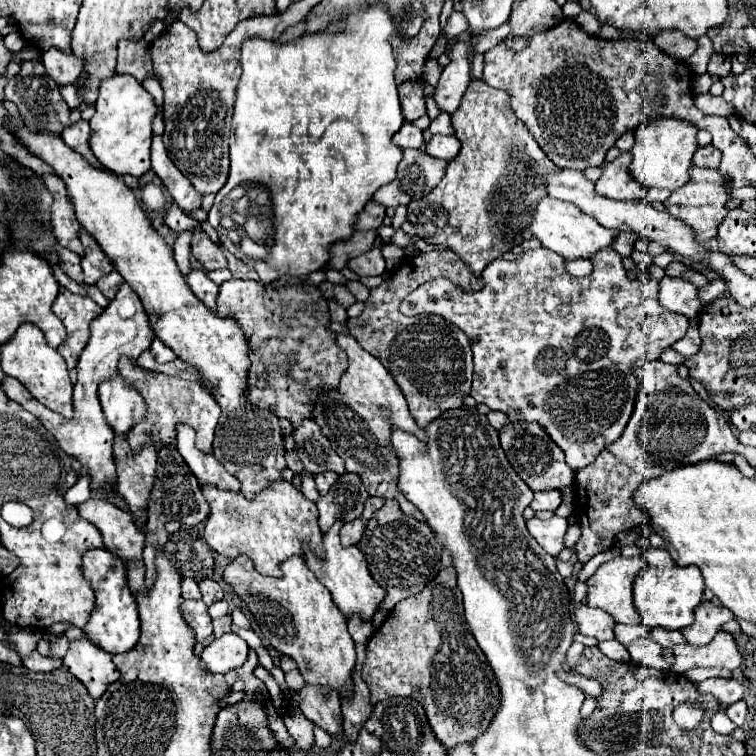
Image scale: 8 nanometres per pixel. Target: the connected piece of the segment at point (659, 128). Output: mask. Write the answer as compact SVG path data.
M655 118L655 120L645 120L637 130L635 130L635 146L633 146L633 164L631 164L631 174L645 186L645 188L667 188L667 190L677 190L685 182L689 182L689 168L695 150L699 148L697 144L697 132L699 128L681 118Z

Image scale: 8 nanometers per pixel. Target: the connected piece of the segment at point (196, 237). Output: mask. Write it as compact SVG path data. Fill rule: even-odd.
M197 226L193 228L193 238L191 238L191 254L203 264L205 270L217 270L217 268L227 268L227 258L219 250L217 244L211 242L211 238Z

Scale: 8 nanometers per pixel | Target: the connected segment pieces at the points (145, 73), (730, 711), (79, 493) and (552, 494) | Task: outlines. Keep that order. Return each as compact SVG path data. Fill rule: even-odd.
M121 40L119 44L119 58L117 58L117 72L131 74L139 82L147 80L153 74L153 62L149 56L149 44L141 40Z
M741 700L741 702L735 702L733 706L727 708L727 716L731 718L731 722L735 726L743 726L745 722L745 714L747 714L747 704Z
M85 474L77 481L74 486L67 490L64 496L65 502L71 505L78 505L85 502L89 496L89 486L90 481L88 476Z
M549 490L549 492L535 492L535 498L531 502L533 510L555 510L561 504L561 492Z

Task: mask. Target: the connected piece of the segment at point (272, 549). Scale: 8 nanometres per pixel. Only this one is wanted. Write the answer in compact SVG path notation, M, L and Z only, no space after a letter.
M285 480L271 482L267 490L257 494L255 500L243 498L239 492L225 492L213 486L201 486L205 500L211 506L205 524L205 542L221 556L239 558L247 556L255 570L265 576L281 578L279 564L291 556L303 556L303 544L311 544L311 552L325 558L323 534L317 524L317 506L309 502L297 488Z

